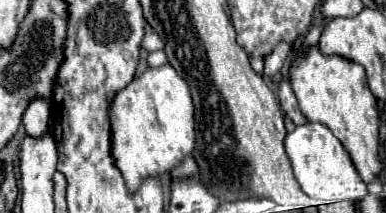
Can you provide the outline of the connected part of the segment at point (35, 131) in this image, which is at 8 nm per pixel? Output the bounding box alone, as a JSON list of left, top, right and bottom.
[23,99,51,137]

